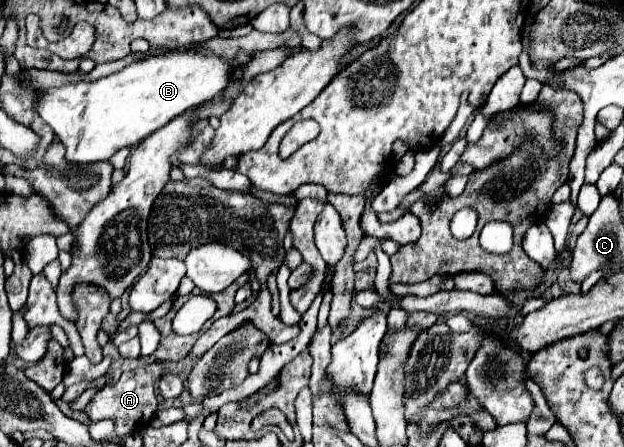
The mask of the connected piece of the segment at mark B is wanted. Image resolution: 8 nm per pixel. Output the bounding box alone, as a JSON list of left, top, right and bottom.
[36,49,252,161]

